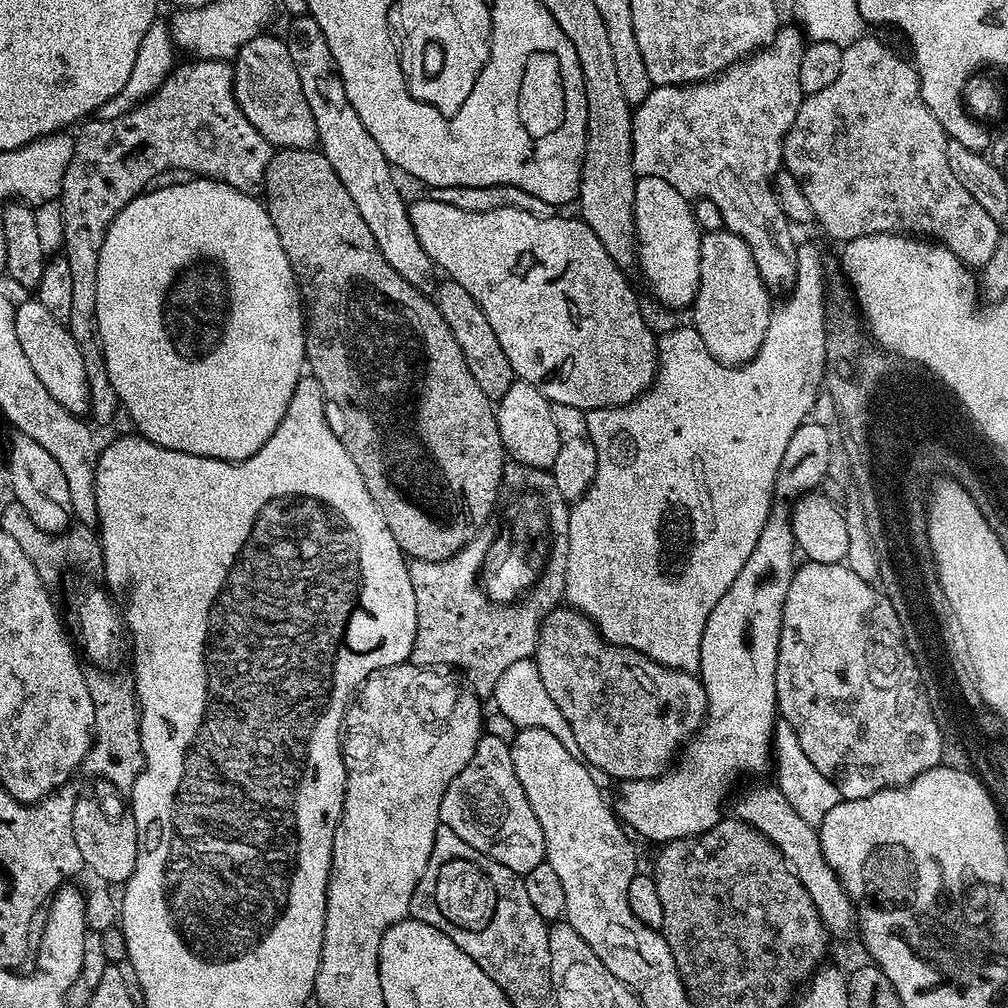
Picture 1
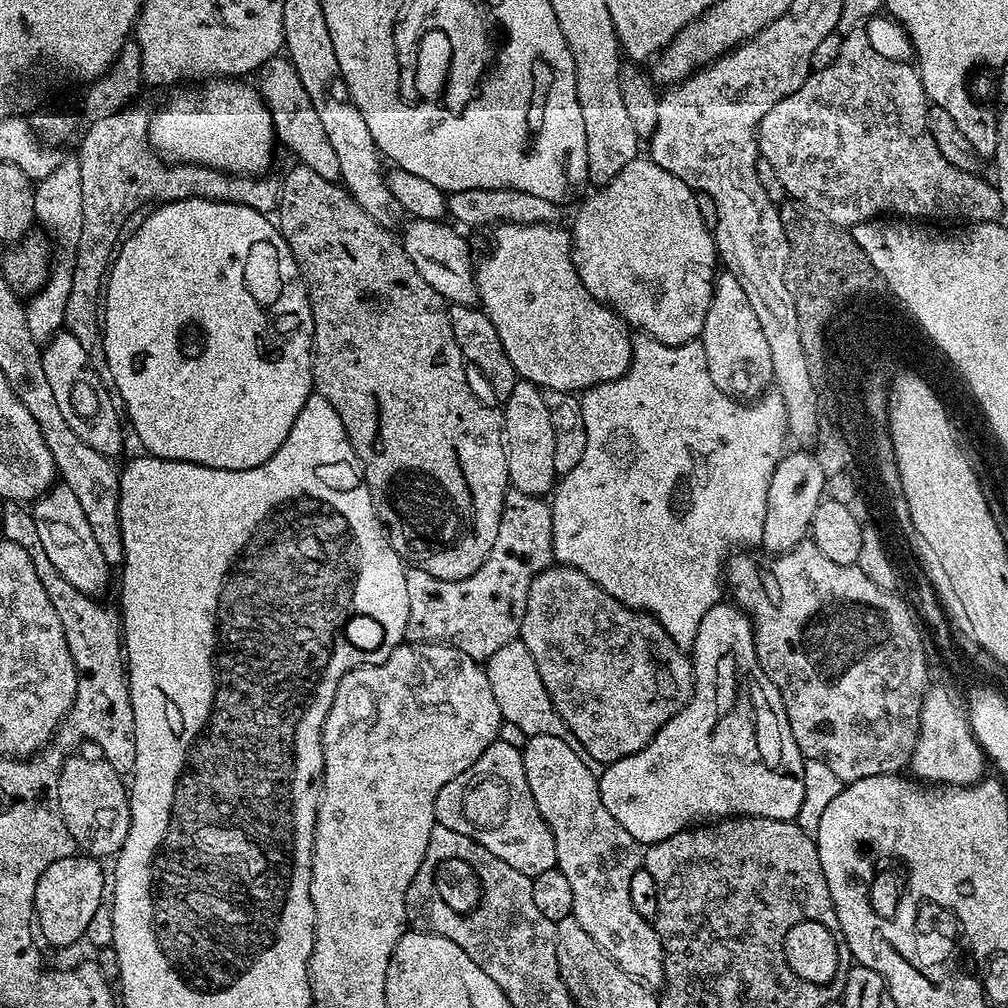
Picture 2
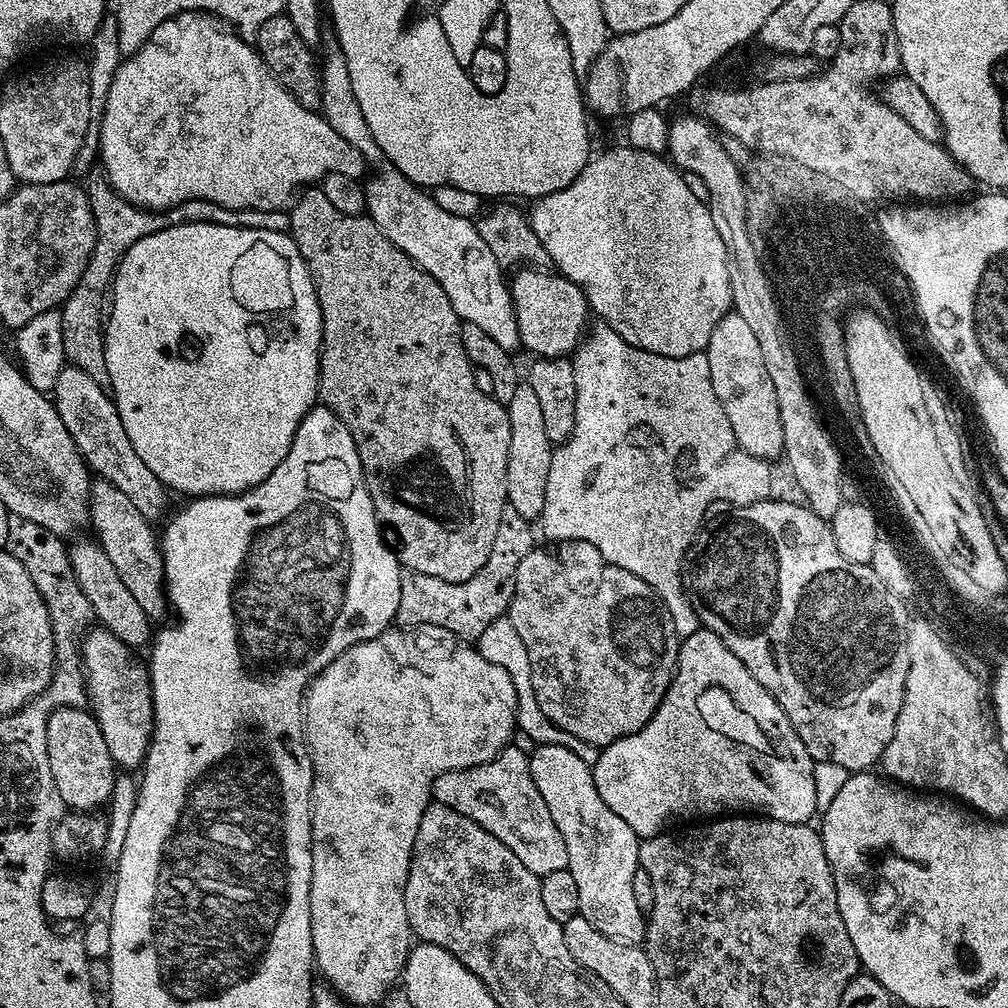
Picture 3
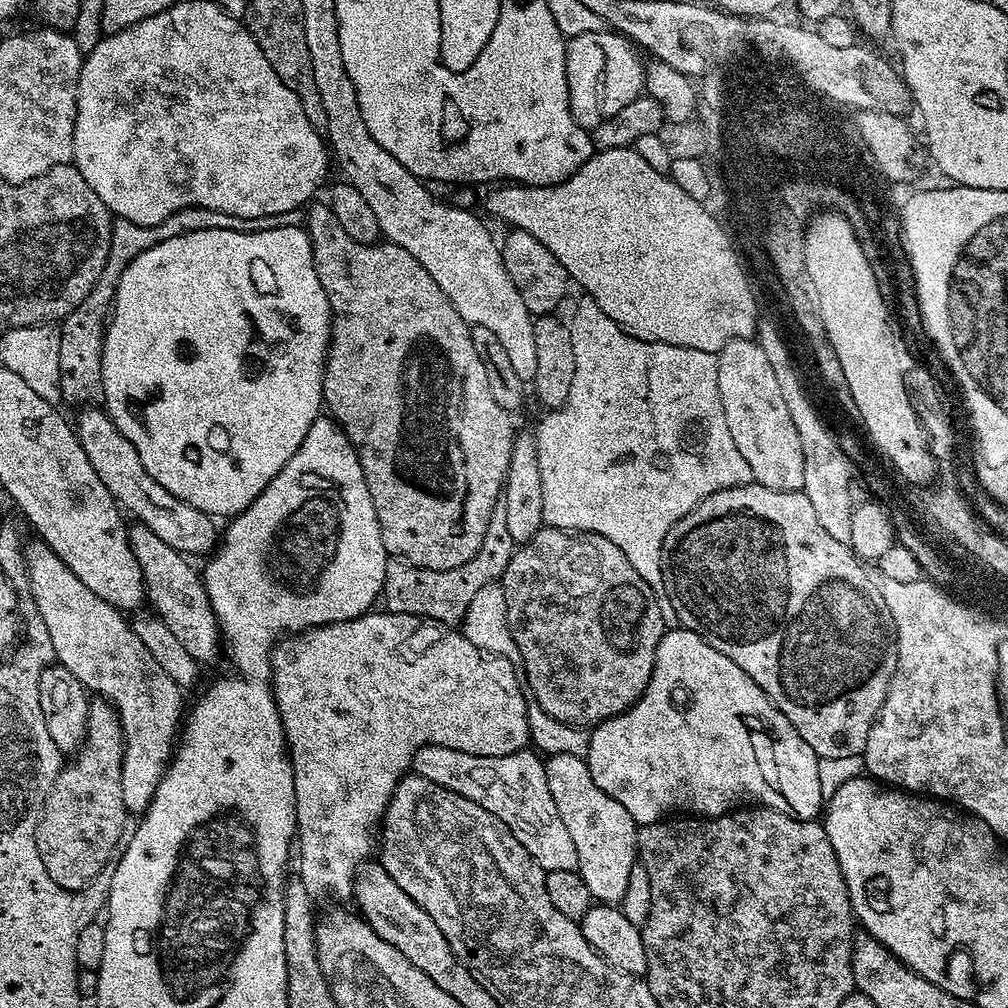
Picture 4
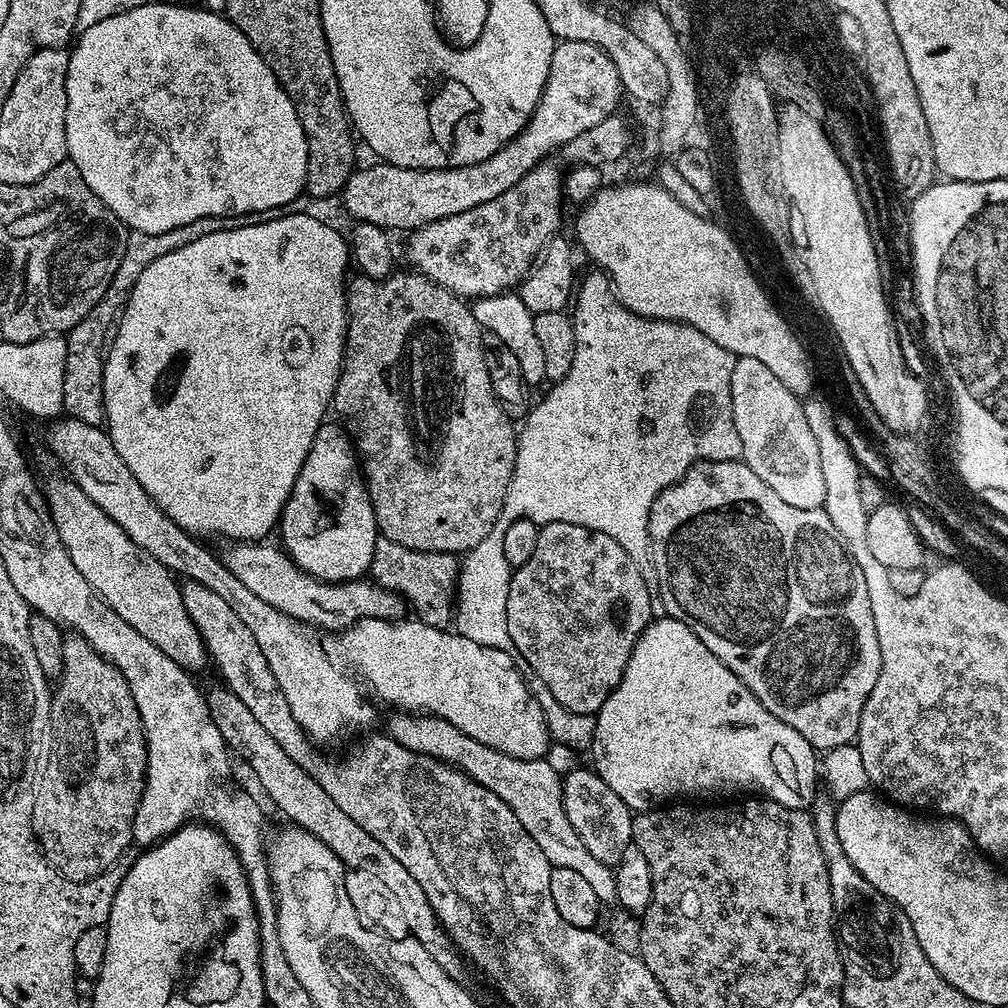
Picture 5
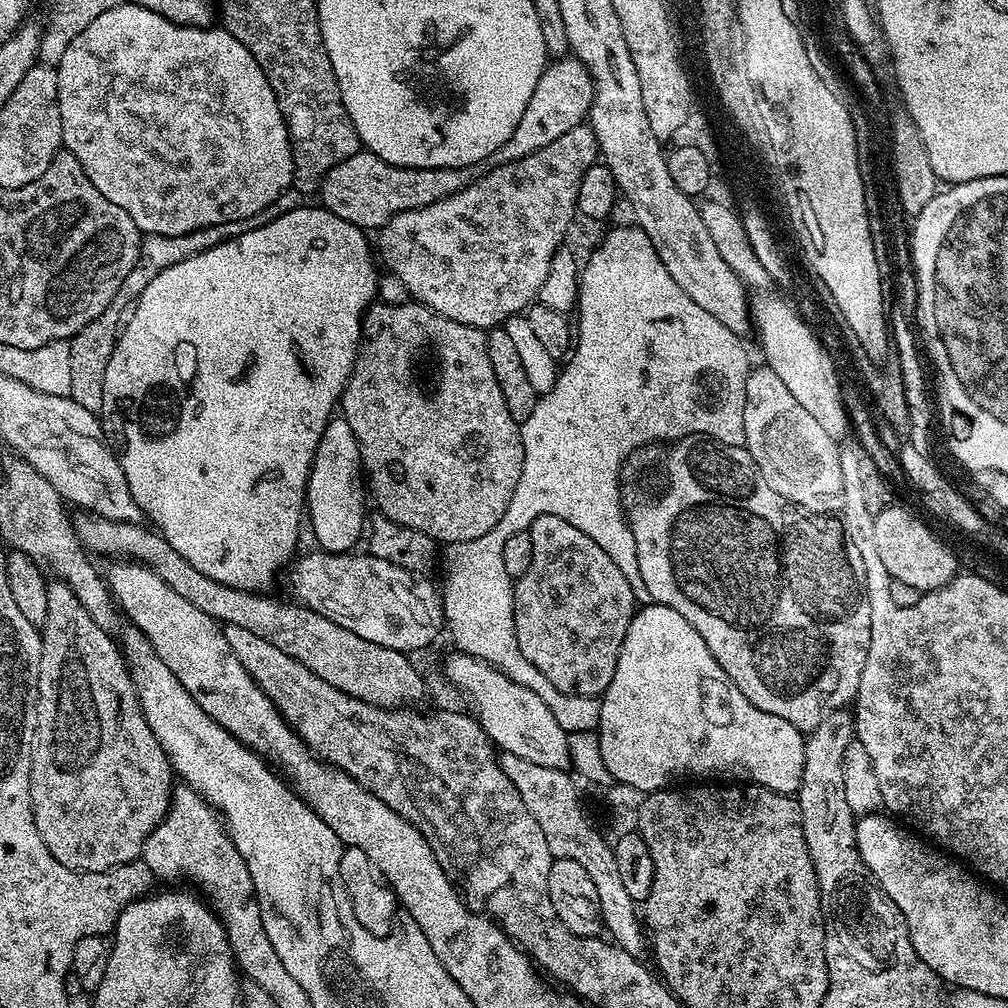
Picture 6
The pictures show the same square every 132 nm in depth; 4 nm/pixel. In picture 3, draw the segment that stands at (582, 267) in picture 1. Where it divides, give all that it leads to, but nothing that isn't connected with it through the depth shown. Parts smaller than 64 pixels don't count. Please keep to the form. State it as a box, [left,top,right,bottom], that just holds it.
[510,266,590,358]

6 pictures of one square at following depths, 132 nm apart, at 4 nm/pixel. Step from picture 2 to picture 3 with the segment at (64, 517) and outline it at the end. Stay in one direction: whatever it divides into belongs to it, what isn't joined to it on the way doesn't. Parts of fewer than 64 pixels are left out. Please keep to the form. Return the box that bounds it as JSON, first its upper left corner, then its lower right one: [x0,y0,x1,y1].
[67,539,154,650]

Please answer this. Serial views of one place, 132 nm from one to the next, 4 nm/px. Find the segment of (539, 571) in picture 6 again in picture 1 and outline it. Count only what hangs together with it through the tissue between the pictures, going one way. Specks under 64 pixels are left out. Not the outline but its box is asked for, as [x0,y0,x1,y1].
[534,606,708,782]

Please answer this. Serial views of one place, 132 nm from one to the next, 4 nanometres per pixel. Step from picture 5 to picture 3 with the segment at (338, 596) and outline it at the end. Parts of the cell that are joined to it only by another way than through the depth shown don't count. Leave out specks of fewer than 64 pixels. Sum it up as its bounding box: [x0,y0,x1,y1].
[54,366,169,522]

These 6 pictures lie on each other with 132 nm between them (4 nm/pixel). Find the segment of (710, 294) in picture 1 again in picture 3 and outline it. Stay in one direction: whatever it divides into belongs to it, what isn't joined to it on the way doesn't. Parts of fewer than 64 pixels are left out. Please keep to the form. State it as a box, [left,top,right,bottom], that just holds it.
[706,310,784,461]

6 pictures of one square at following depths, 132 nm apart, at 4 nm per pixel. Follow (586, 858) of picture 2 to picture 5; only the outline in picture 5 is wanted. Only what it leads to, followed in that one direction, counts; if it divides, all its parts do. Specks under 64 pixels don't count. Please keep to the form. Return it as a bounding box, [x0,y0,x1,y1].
[563,766,632,866]

